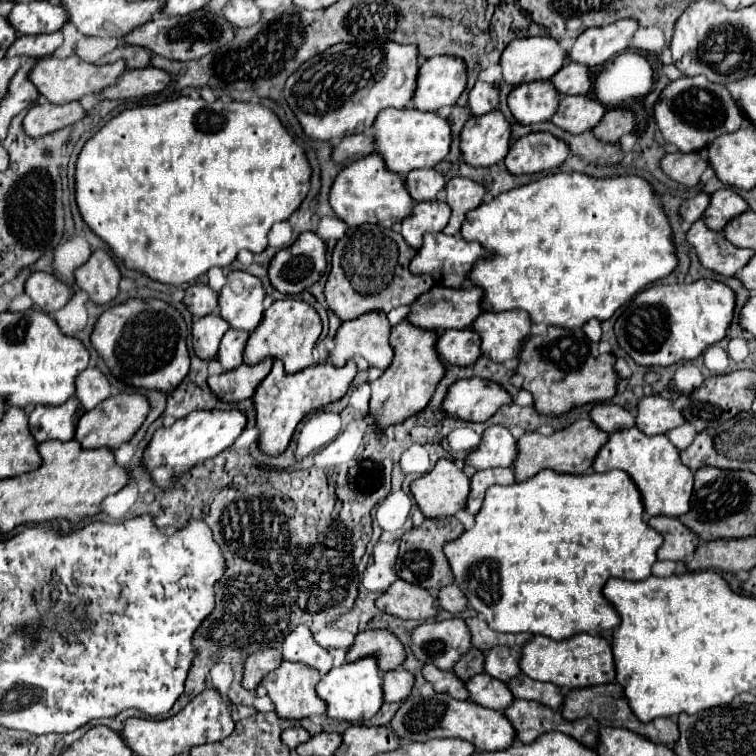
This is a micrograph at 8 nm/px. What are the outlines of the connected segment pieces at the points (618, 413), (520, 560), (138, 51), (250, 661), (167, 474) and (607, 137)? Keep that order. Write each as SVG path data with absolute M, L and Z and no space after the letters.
M598 403L590 411L590 419L606 433L614 433L626 427L634 427L634 415L614 403Z
M544 469L538 475L522 481L522 483L514 483L508 487L500 487L500 485L492 485L486 491L484 497L484 505L478 511L476 519L474 519L474 527L464 531L464 535L460 535L454 541L448 541L444 545L444 555L452 567L454 573L454 585L458 589L464 591L468 605L486 619L488 627L494 631L502 631L502 633L540 633L546 635L554 641L562 641L566 637L572 637L576 633L602 633L608 629L616 629L620 623L618 613L614 611L614 607L604 599L602 595L602 587L606 585L606 581L610 577L618 577L618 579L628 579L628 581L642 581L646 577L650 577L650 569L656 561L656 551L662 545L662 535L654 529L650 529L644 519L644 507L642 507L642 499L640 493L636 489L636 485L630 481L630 477L624 471L606 471L606 473L590 473L590 475L560 475L554 473L552 469Z
M118 45L114 51L106 53L104 57L100 57L96 61L96 65L104 65L104 63L114 63L118 59L126 61L126 69L144 69L150 63L150 53L144 47L136 47L136 45Z
M264 649L254 655L250 655L244 663L244 677L242 677L242 687L252 691L260 685L262 677L274 671L282 663L282 653L276 649Z
M240 409L192 411L190 415L178 419L172 427L162 427L154 433L144 453L144 465L158 487L162 489L174 487L178 475L228 449L244 431L244 427L246 427L246 413Z
M614 107L614 109L608 109L606 115L602 117L602 121L594 127L594 135L602 141L616 143L622 135L630 133L634 129L634 125L636 125L636 121L634 121L634 115L630 109Z

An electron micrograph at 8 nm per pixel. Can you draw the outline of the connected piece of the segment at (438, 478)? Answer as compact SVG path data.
M440 459L430 473L410 483L410 493L424 517L430 519L454 515L464 509L468 491L470 479L450 459Z

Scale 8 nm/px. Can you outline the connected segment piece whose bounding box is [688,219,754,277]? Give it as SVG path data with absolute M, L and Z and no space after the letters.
M698 219L688 231L688 243L696 249L702 265L724 277L738 275L738 271L752 259L754 249L740 249L728 243L718 231L708 231L704 219Z

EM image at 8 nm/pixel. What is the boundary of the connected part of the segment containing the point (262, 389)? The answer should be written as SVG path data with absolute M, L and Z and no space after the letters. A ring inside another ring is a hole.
M276 359L272 371L258 385L258 389L254 393L256 425L260 427L262 451L266 451L268 455L280 455L288 447L288 443L294 435L294 429L302 421L302 417L344 397L352 379L356 377L356 371L358 371L356 363L346 361L344 367L334 367L332 363L318 363L314 367L306 367L298 373L288 375L284 371L284 363L280 359Z

